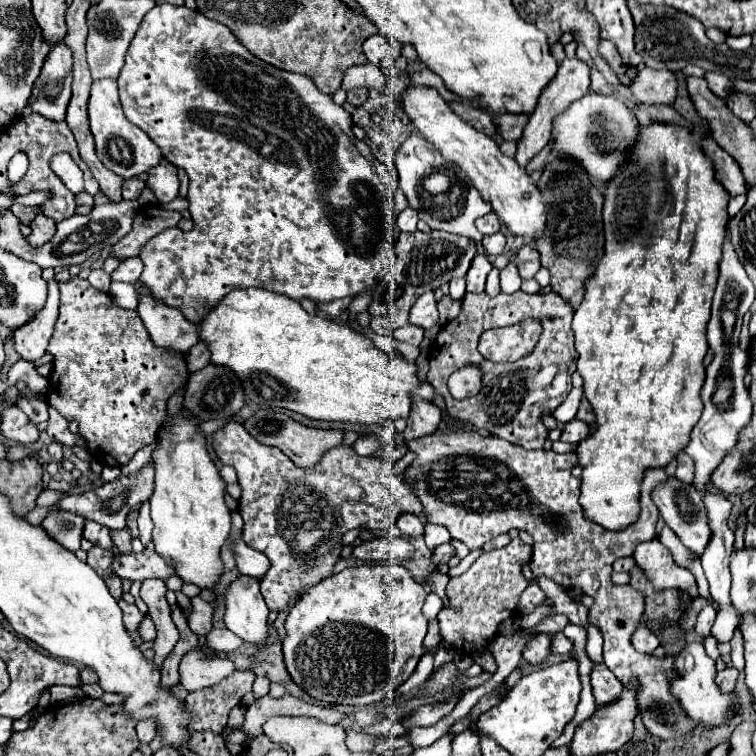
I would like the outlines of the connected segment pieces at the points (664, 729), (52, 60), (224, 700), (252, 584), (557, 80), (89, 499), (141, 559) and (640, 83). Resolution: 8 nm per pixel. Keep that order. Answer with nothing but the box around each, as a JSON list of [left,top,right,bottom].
[[404,431,696,739],[28,43,72,121],[186,671,254,733],[224,575,268,645],[516,57,590,167],[56,463,154,529],[112,549,176,581],[630,67,676,105]]

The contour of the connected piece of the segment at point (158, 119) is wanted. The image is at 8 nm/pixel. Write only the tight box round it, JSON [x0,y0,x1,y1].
[118,3,394,323]

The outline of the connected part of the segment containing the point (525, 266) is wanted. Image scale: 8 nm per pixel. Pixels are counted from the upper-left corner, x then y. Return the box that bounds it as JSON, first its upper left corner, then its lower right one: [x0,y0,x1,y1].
[516,245,542,279]

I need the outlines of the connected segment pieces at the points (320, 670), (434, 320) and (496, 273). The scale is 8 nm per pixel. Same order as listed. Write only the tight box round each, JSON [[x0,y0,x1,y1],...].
[[282,563,428,705],[410,293,438,329],[486,269,500,295]]

